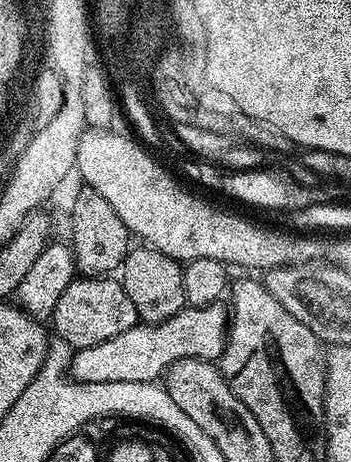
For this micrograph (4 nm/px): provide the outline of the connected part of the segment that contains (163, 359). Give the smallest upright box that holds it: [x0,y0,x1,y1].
[70,302,229,383]

